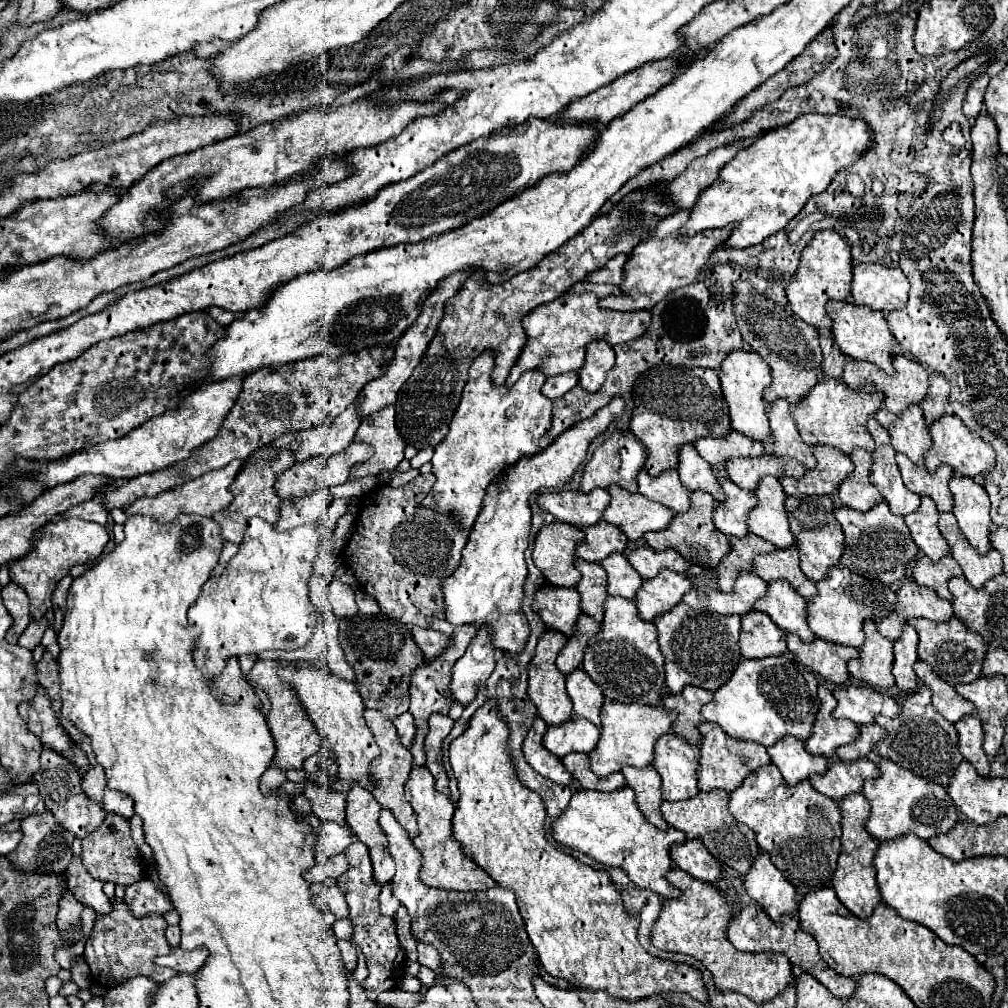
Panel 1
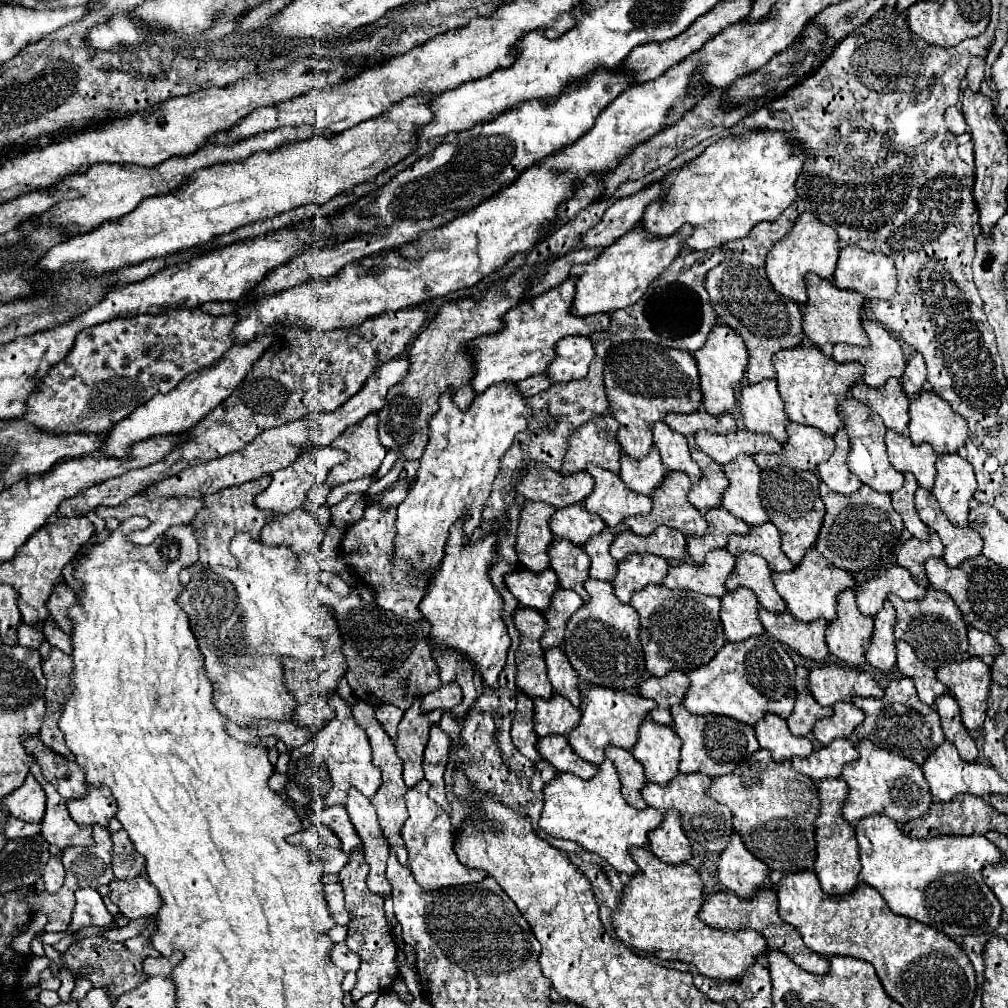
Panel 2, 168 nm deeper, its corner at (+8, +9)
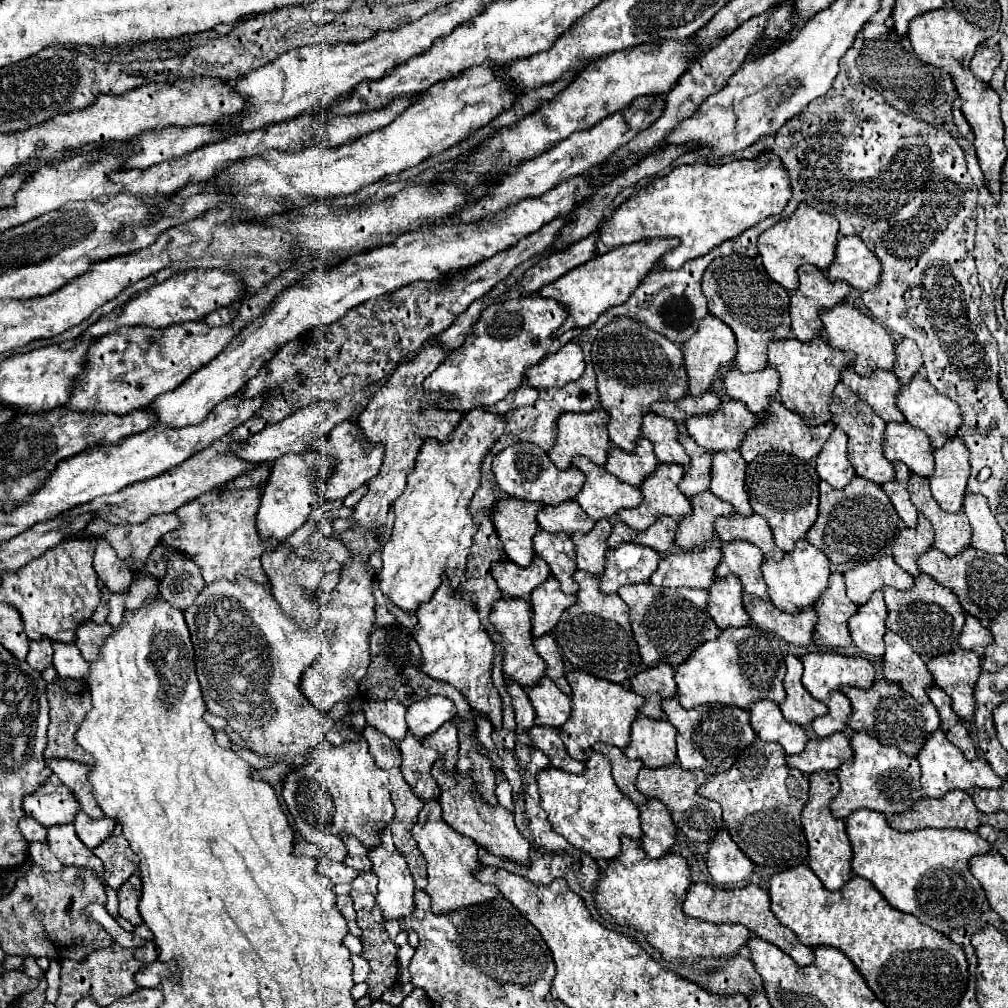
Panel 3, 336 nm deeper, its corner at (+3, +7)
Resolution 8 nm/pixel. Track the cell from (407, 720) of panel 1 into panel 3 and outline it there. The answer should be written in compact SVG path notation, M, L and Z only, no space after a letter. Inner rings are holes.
M375 700L375 702L363 702L365 718L371 726L387 734L391 740L403 740L407 734L407 722L405 722L405 706L397 700Z

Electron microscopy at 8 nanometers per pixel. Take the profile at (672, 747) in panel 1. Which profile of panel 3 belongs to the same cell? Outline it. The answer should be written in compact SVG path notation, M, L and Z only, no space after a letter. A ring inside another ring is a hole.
M637 716L631 724L631 742L623 748L631 760L641 760L647 768L661 768L677 762L675 726L669 720Z

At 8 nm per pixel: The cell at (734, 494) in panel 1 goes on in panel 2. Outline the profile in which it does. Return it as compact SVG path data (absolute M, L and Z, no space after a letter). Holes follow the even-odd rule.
M692 450L692 458L698 462L702 478L692 486L688 500L694 508L706 514L708 510L722 506L722 496L730 482L726 480L724 470L714 460L710 460L710 456L706 456L702 450Z

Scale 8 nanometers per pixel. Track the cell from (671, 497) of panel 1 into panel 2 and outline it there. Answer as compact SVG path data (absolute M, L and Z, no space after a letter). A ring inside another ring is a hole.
M654 446L654 450L650 450L650 454L646 458L642 458L640 462L630 458L630 456L622 456L622 466L620 466L620 478L624 480L624 484L640 494L652 496L656 488L662 486L664 478L666 478L668 470L664 468L658 448Z

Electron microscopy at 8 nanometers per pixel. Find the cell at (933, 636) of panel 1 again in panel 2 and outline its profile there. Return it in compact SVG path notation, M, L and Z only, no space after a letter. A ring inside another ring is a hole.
M928 586L924 600L906 602L898 596L890 596L888 600L896 608L896 638L908 642L922 662L938 670L944 664L968 660L968 626L950 596Z

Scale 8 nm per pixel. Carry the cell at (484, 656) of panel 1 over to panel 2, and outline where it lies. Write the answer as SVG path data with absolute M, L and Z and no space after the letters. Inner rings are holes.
M450 682L450 684L442 684L440 688L428 692L424 698L422 698L422 712L428 712L428 710L446 710L446 708L452 708L456 704L462 702L462 688L458 682Z

